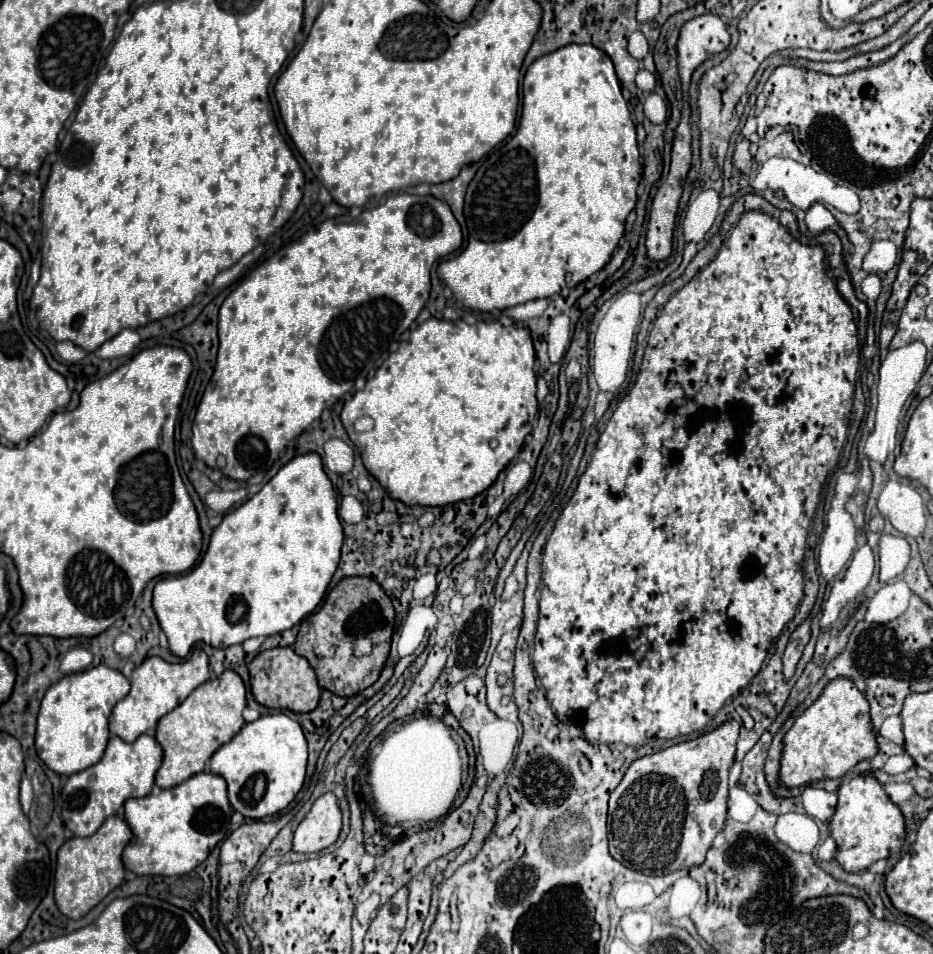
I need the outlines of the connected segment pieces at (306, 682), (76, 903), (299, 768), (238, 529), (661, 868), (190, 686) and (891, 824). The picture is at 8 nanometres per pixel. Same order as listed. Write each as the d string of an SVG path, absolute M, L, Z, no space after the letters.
M271 648L259 652L249 664L249 684L253 698L273 710L293 710L293 712L311 712L317 702L321 688L311 664L293 652L293 648Z
M119 816L103 820L101 828L87 838L69 838L57 852L55 866L55 902L67 918L81 918L93 906L97 906L113 888L123 882L125 868L121 864L121 852L131 840L131 828Z
M267 714L255 722L243 724L243 728L223 744L209 760L213 774L221 774L227 780L227 792L231 806L245 818L265 818L283 810L295 794L301 790L307 766L307 740L299 722L287 714Z
M307 452L289 460L253 498L227 512L213 530L203 560L185 574L161 578L153 588L153 610L169 640L169 650L185 658L195 642L227 648L253 636L289 630L311 614L323 600L339 564L343 526L338 506L338 496L323 470L321 456Z
M727 720L715 730L651 756L637 758L609 798L609 852L623 866L661 876L699 866L727 818L727 778L735 760L739 722Z
M201 648L193 650L187 660L177 664L165 662L159 656L145 658L143 664L137 666L131 674L131 692L123 700L119 700L111 712L109 718L111 734L123 738L125 742L133 742L141 734L151 734L161 716L165 716L175 706L179 706L197 686L201 686L209 678L211 678L209 660Z
M855 776L853 780L849 780L847 784L843 784L839 788L839 802L837 802L837 812L831 818L831 836L837 842L837 854L835 860L847 870L847 872L859 872L869 868L873 862L887 858L893 852L899 852L903 842L905 842L905 818L903 812L899 810L899 806L895 802L891 802L891 798L887 796L887 792L883 790L883 786L871 776Z

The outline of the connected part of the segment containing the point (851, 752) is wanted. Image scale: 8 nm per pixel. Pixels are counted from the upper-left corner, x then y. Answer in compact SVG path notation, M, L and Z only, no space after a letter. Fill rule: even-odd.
M845 676L825 686L821 696L789 728L783 742L781 782L785 786L807 786L821 778L841 778L857 762L873 758L879 752L869 702L855 682Z

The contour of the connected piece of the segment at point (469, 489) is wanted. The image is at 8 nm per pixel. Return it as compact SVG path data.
M429 318L377 368L365 388L345 402L341 422L365 468L391 498L422 507L467 500L495 482L497 474L519 454L525 436L533 428L537 414L533 364L535 348L523 326L505 328L497 320L471 326L463 320L453 324Z

